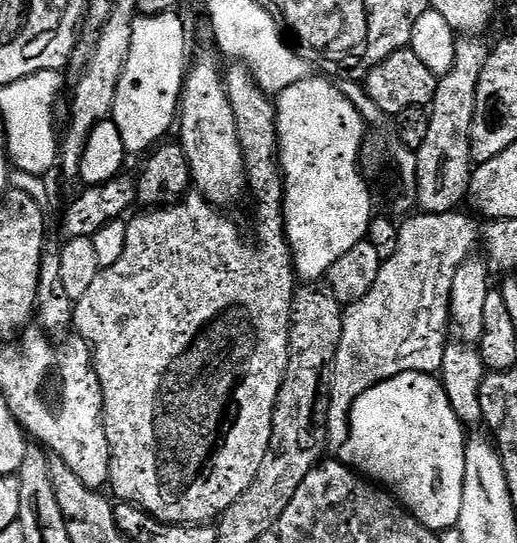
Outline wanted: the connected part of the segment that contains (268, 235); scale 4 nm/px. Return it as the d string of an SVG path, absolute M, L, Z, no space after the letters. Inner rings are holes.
M233 65L229 72L224 72L223 82L225 84L225 92L229 94L231 101L231 109L235 117L235 125L237 126L237 137L241 152L245 158L245 178L247 180L247 191L251 196L253 194L253 215L257 218L257 240L254 243L248 243L247 240L241 239L241 231L232 223L213 204L205 200L204 195L200 193L189 193L185 195L180 202L173 206L158 207L156 209L146 210L138 219L129 219L126 229L126 244L123 248L122 256L115 265L111 265L105 270L101 270L95 277L95 282L91 284L91 289L87 289L87 293L83 293L81 299L76 300L73 308L72 326L75 328L76 334L84 339L89 345L91 358L93 360L93 369L97 374L97 380L101 386L101 400L104 407L101 410L101 420L105 426L107 433L107 445L109 446L109 481L108 486L113 487L113 491L118 496L118 500L126 503L135 503L141 510L152 515L154 519L162 519L165 523L177 523L181 526L196 526L199 523L216 520L223 512L225 512L239 494L246 491L251 481L258 475L259 466L263 463L263 457L271 443L271 429L274 427L274 406L277 403L278 391L282 387L285 380L285 370L287 369L287 361L289 360L289 314L291 313L291 301L293 300L293 292L295 290L295 276L293 273L293 256L289 254L289 243L285 240L285 219L284 219L284 203L285 203L285 186L283 184L283 176L279 166L279 152L277 150L277 108L274 100L270 98L266 92L257 86L257 82L253 80L253 76L249 73L249 68L244 65Z

